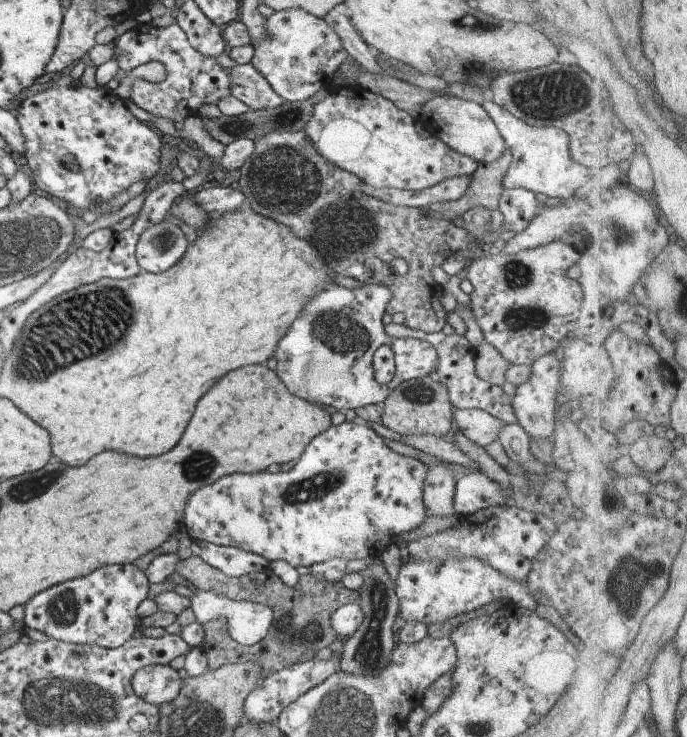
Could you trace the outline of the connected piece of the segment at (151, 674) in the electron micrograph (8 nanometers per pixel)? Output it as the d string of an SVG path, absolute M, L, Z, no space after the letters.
M148 665L137 670L131 678L133 691L142 700L160 706L180 696L184 680L170 665Z

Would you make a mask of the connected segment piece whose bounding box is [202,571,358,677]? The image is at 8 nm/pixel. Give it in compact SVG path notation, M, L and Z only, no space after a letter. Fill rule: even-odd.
M264 571L250 572L245 579L247 587L252 584L264 584L264 598L266 604L272 606L273 621L268 634L260 643L241 645L230 638L227 631L227 618L222 615L205 622L202 626L205 632L203 653L207 658L208 670L214 670L228 663L258 662L261 666L261 676L274 674L282 670L282 666L290 667L295 663L309 661L316 656L316 652L324 647L332 646L337 634L331 627L332 613L342 605L358 601L358 591L350 590L337 583L316 580L313 575L300 575L294 586L285 586L275 574L267 575Z

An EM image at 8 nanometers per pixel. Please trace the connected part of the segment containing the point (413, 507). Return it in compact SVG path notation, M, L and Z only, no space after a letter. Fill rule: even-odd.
M345 420L312 438L298 463L287 472L234 473L193 492L184 509L182 530L192 539L236 547L262 555L270 562L283 560L294 568L311 567L336 557L345 561L380 558L400 534L422 524L426 516L423 492L428 471L422 461L392 451L369 423Z

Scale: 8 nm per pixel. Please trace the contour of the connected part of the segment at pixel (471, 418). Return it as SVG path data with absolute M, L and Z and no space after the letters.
M457 409L453 415L463 435L482 447L498 441L505 425L482 409Z

